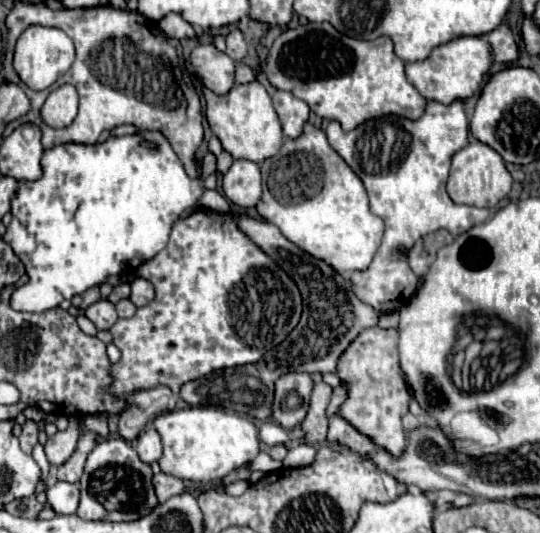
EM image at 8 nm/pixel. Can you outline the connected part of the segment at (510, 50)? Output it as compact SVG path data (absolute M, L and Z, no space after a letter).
M508 18L496 30L492 30L486 38L492 44L492 54L494 54L496 62L510 64L510 62L518 60L518 46L514 42L514 34L510 30Z

